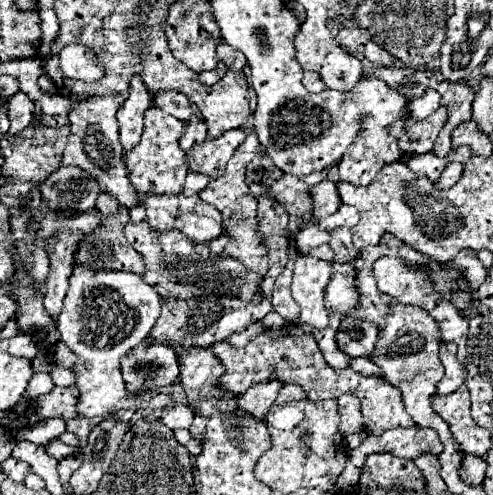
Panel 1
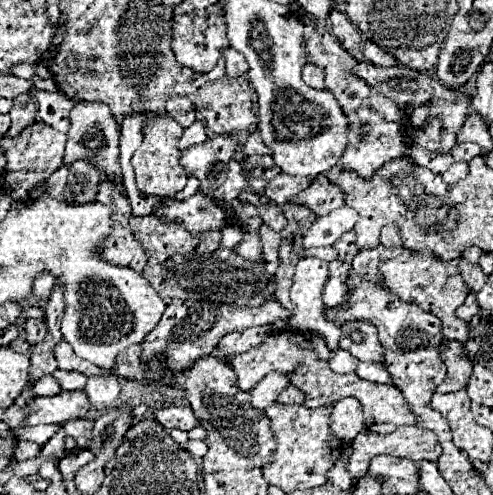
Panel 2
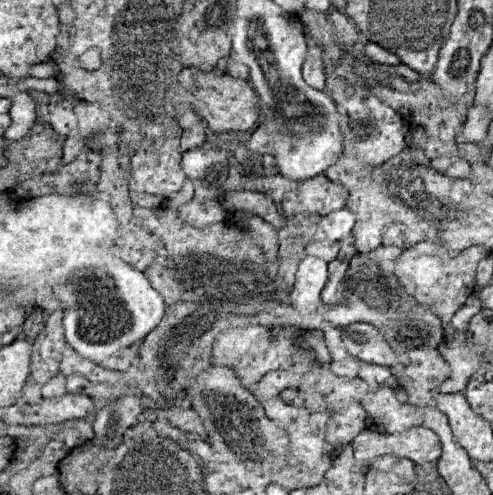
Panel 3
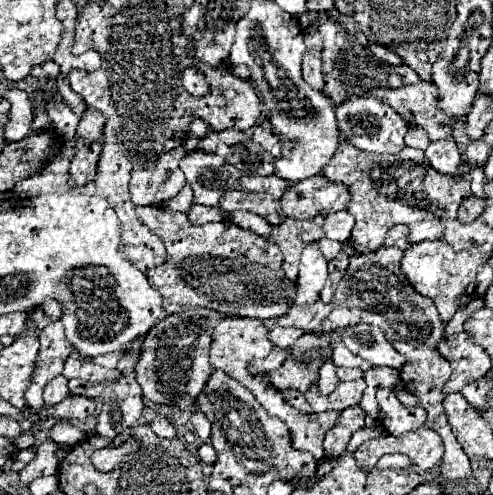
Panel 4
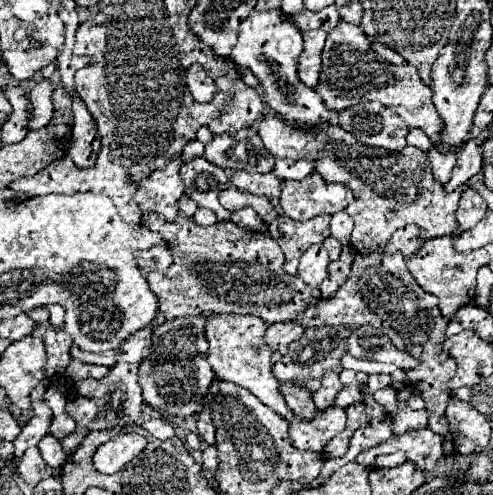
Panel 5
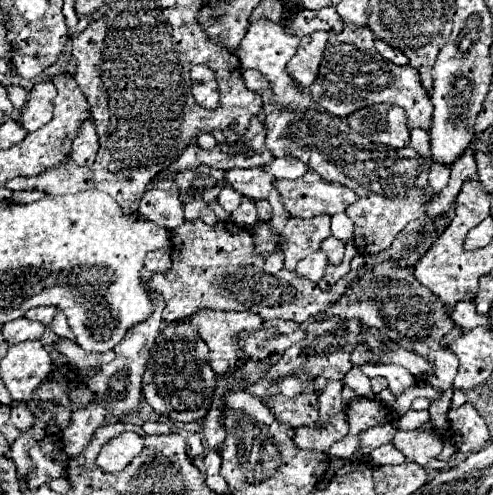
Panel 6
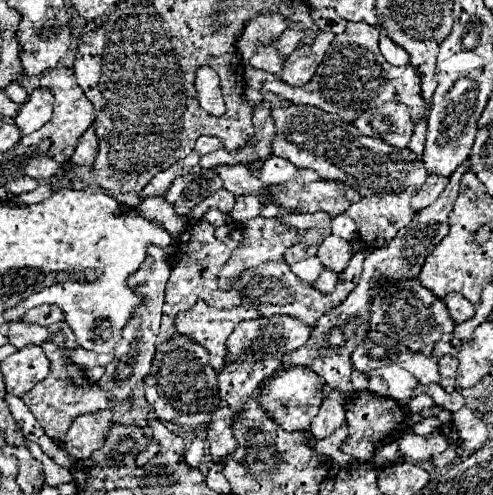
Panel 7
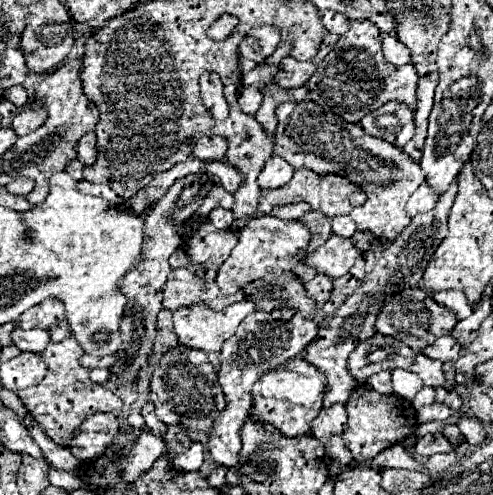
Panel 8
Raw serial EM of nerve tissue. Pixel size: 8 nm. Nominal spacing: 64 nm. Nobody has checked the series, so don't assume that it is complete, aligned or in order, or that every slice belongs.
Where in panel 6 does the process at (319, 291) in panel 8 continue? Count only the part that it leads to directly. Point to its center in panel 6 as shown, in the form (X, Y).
(333, 273)

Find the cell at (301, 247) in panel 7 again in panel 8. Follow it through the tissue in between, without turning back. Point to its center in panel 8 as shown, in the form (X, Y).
(321, 228)

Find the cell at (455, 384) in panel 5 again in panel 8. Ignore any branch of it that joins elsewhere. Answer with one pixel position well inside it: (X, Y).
(489, 345)

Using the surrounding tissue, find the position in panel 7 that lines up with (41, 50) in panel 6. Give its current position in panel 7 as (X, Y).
(41, 50)

